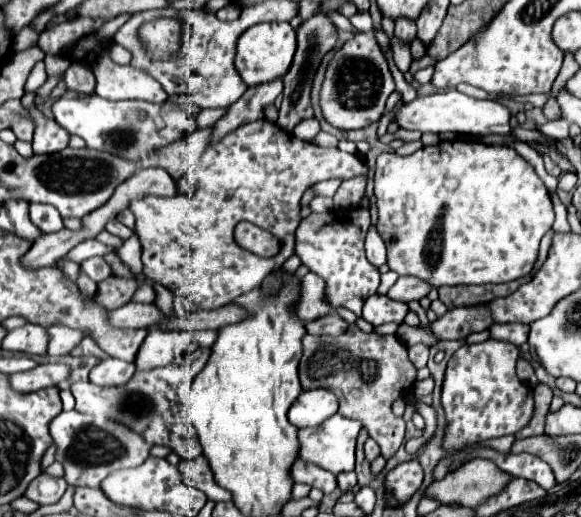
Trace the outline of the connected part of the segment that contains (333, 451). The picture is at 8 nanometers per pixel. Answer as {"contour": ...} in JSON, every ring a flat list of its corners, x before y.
{"contour":[[331,415,327,421,323,421,323,425,299,429,299,441,301,441,299,457,331,471,333,475,339,475,343,471,353,471,355,469,355,445,357,445,357,435,361,429,363,425,359,425,359,421,347,419,341,415]]}

